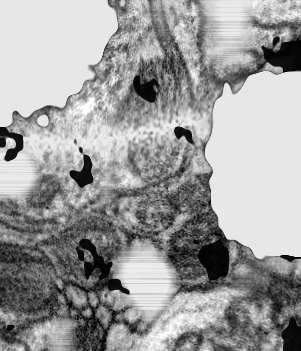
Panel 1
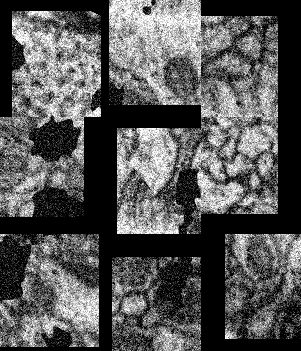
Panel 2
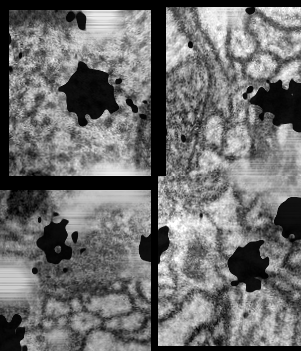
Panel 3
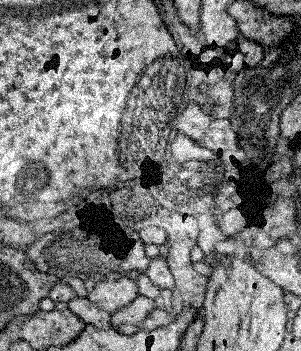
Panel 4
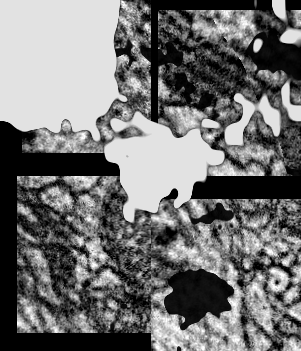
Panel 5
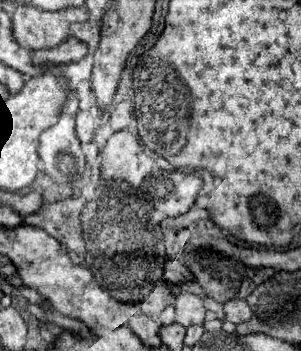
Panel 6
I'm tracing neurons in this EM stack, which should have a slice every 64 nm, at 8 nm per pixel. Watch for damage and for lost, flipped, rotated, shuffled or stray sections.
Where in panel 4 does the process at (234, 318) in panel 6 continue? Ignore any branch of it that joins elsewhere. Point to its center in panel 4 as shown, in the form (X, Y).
(62, 292)

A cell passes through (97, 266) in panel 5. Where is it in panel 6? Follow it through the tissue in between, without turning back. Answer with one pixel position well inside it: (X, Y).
(120, 116)

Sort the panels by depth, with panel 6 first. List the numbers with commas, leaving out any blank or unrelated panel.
6, 2, 1, 3, 4, 5

